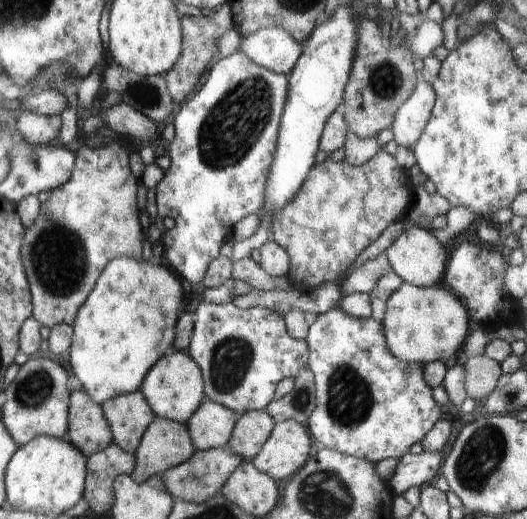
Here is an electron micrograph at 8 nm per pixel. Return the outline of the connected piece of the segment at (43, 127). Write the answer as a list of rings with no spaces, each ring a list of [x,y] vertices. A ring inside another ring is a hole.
[[[25,110],[17,120],[17,134],[26,143],[49,146],[60,137],[62,120],[60,115],[45,116]]]

